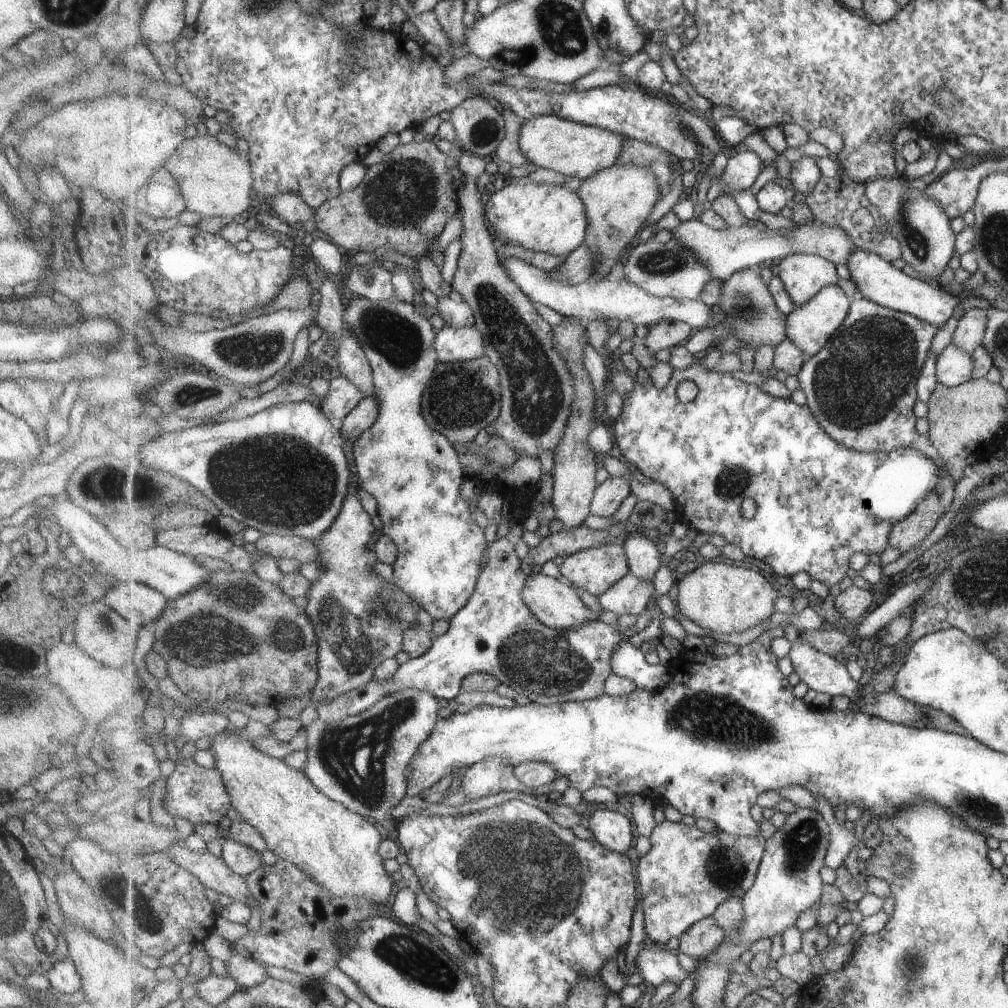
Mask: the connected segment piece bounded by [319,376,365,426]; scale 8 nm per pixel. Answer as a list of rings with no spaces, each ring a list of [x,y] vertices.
[[[339,376],[330,381],[328,391],[319,406],[323,414],[326,414],[327,418],[338,426],[339,420],[343,425],[343,421],[358,408],[360,401],[364,398],[365,394],[359,386],[355,386],[355,383],[347,378]]]

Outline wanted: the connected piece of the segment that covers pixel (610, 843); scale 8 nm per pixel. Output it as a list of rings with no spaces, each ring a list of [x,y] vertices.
[[[617,807],[586,812],[586,826],[601,846],[617,854],[627,854],[635,840],[635,828],[628,814]]]

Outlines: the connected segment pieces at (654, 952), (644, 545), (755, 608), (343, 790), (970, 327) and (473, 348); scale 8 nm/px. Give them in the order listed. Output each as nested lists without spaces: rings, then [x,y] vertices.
[[[648,940],[645,943],[636,963],[646,984],[656,987],[669,982],[680,986],[690,973],[683,970],[683,966],[679,964],[678,951],[672,951],[667,946],[659,946]]]
[[[638,528],[634,532],[629,532],[623,543],[630,563],[630,572],[641,580],[653,582],[657,570],[663,564],[660,561],[663,554],[657,550],[655,539],[649,540]]]
[[[720,559],[701,561],[693,572],[682,578],[677,592],[677,609],[697,626],[722,634],[745,632],[769,620],[779,598],[775,586],[755,570],[725,564]]]
[[[403,689],[383,697],[365,712],[347,716],[339,722],[327,724],[321,718],[317,718],[302,726],[307,741],[307,762],[304,772],[319,790],[329,798],[343,803],[349,810],[362,814],[363,818],[373,818],[379,826],[395,824],[391,812],[405,796],[408,796],[407,776],[409,776],[411,760],[415,758],[417,748],[423,742],[427,742],[429,736],[433,734],[437,722],[441,719],[439,712],[443,705],[444,700],[435,698],[429,692]]]
[[[981,308],[971,309],[959,320],[951,342],[957,348],[973,354],[976,348],[982,346],[985,332],[987,332],[987,311]]]
[[[445,324],[435,341],[438,360],[449,362],[471,362],[486,355],[485,338],[477,325],[473,328],[455,328]]]

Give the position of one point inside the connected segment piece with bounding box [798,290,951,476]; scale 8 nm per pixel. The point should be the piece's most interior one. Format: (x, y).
(862, 386)

